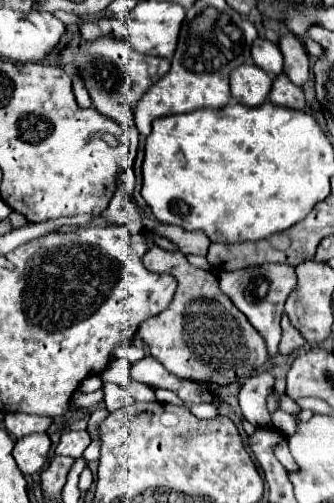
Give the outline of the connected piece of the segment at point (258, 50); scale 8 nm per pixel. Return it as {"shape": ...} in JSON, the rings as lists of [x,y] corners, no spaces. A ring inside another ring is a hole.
{"shape":[[[256,39],[252,45],[252,59],[254,63],[264,69],[270,77],[282,73],[282,53],[280,47],[268,39]]]}

